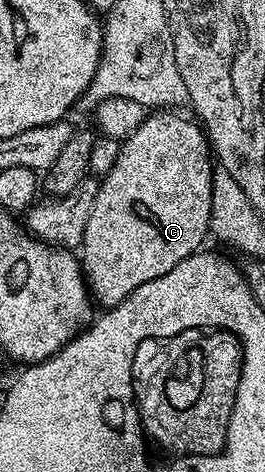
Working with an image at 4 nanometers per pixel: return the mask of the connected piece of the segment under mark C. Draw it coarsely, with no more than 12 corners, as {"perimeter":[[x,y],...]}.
{"perimeter":[[190,115],[122,141],[85,222],[104,309],[204,247],[213,163]]}

